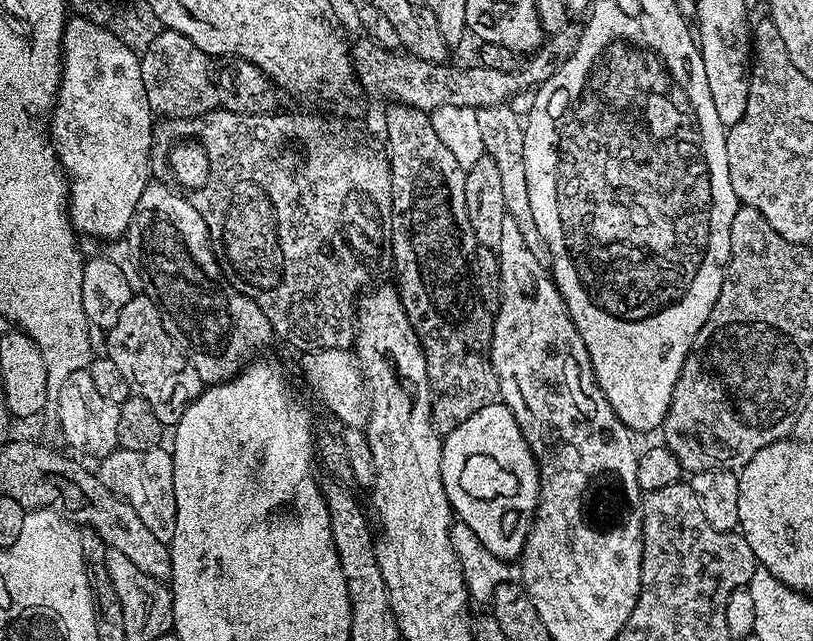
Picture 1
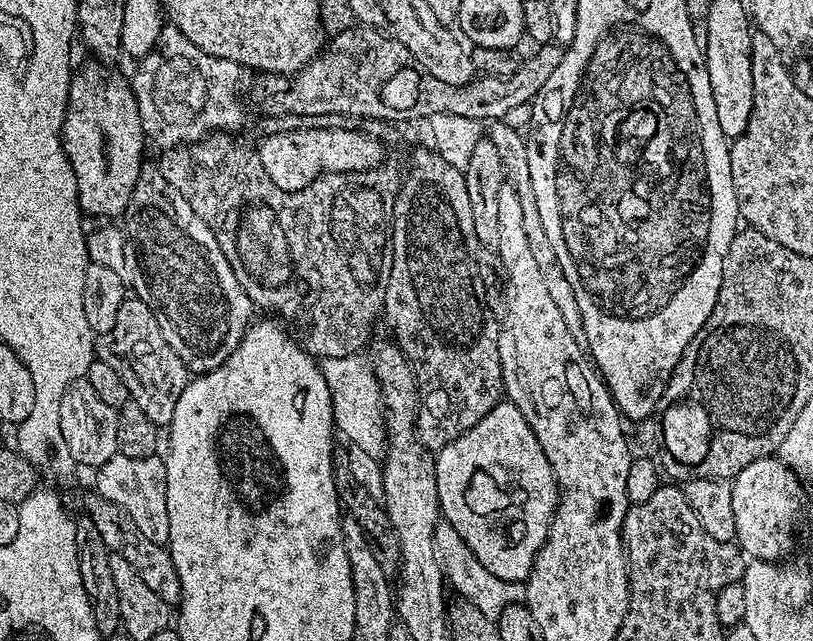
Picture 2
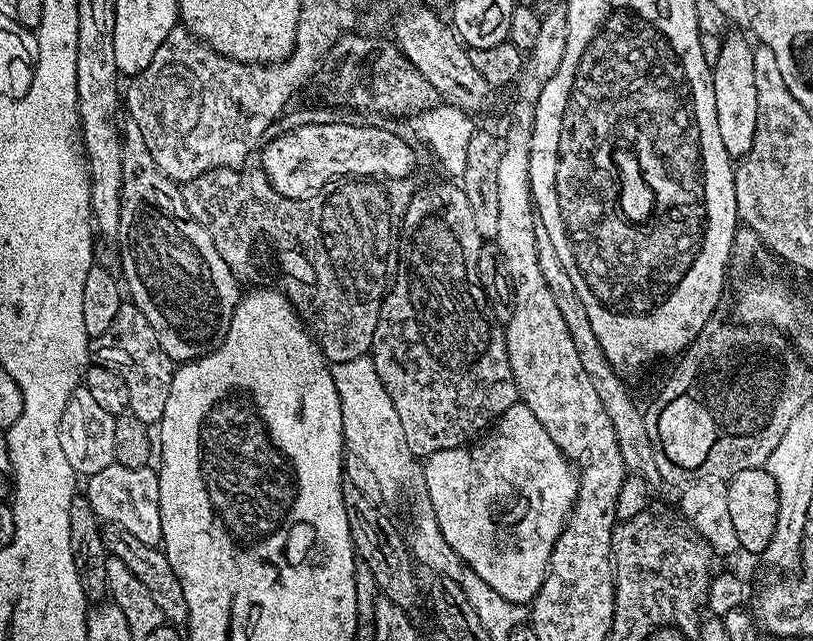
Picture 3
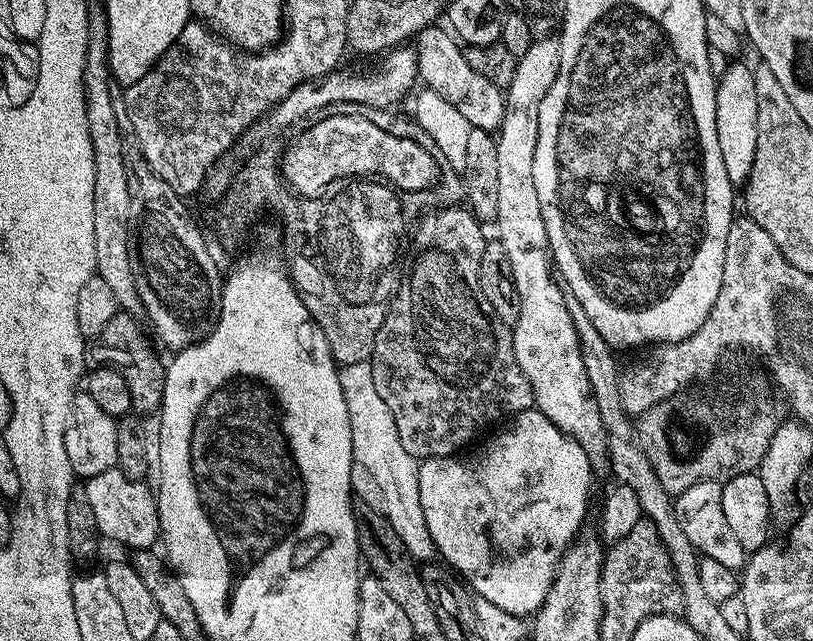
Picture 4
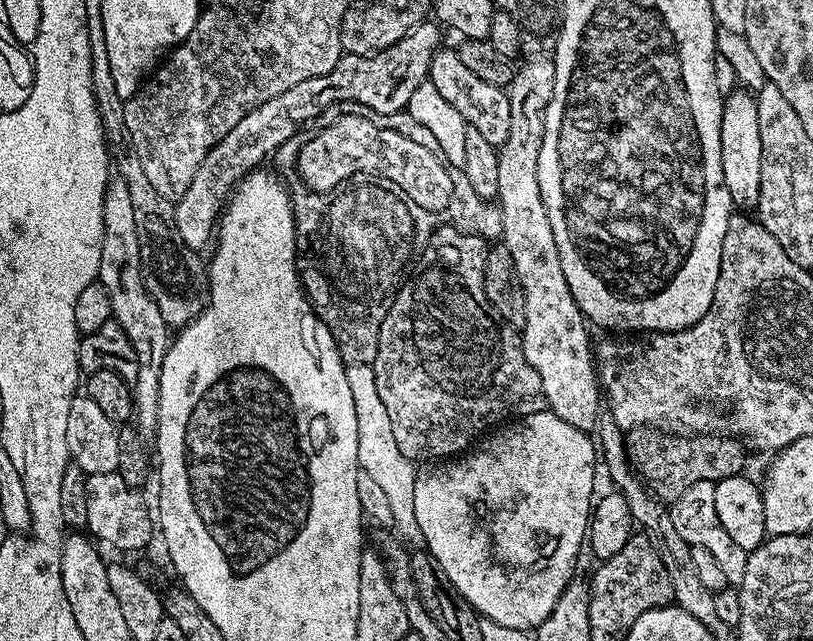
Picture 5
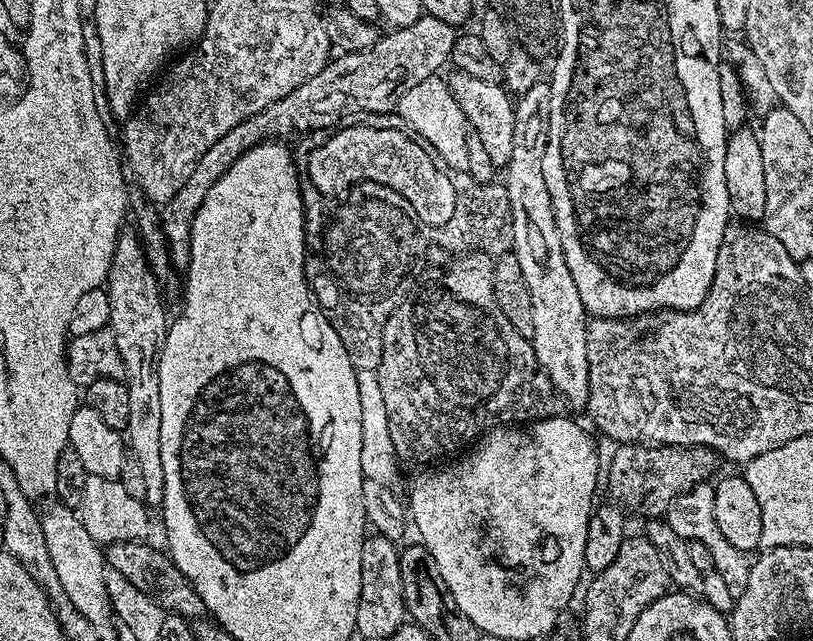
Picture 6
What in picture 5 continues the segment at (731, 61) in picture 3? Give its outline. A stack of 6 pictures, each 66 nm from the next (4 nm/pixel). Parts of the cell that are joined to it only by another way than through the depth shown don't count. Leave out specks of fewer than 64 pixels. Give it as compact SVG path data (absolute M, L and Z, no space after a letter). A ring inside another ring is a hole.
M733 90L724 96L724 109L722 110L722 178L726 182L726 190L730 190L730 198L732 199L733 209L739 210L741 213L751 213L758 206L758 194L762 188L762 137L758 131L758 106L756 105L756 97L748 90Z

